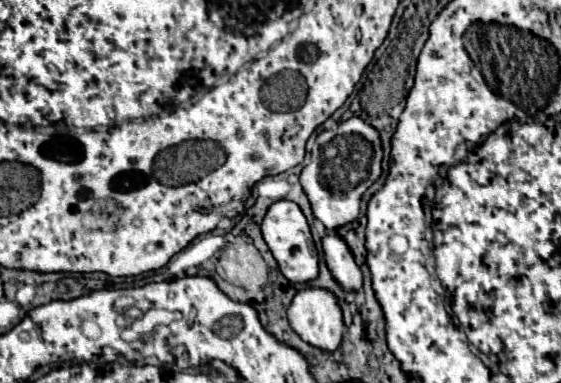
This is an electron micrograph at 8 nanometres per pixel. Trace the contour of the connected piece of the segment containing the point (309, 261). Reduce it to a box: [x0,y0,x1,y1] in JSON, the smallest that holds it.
[262,200,318,282]

